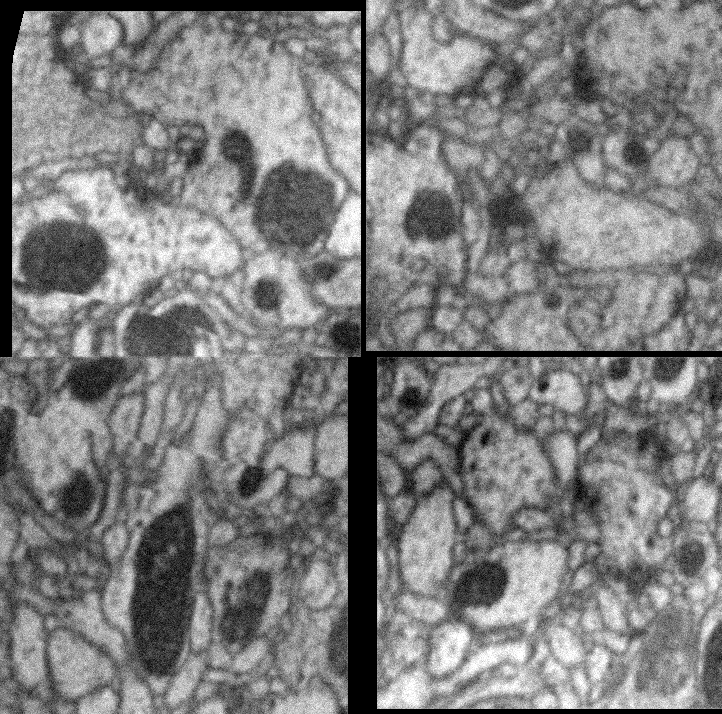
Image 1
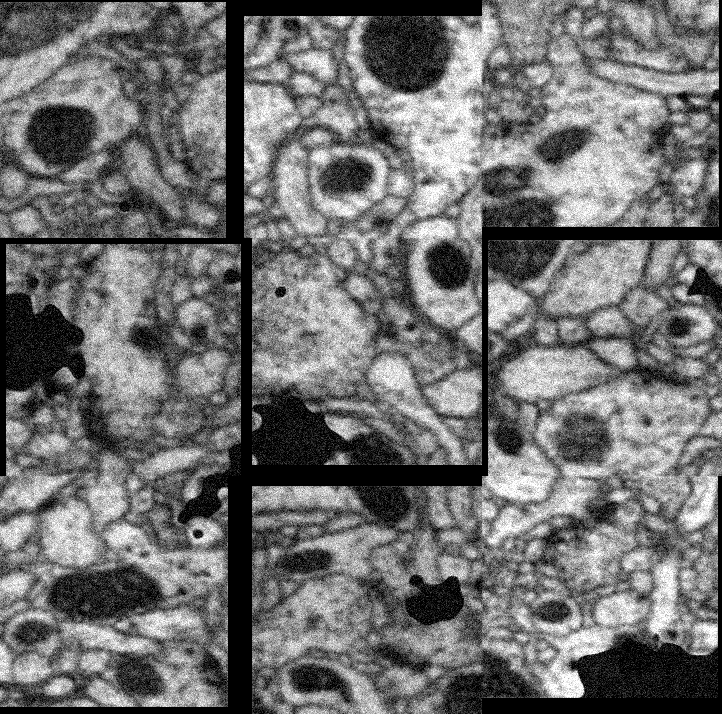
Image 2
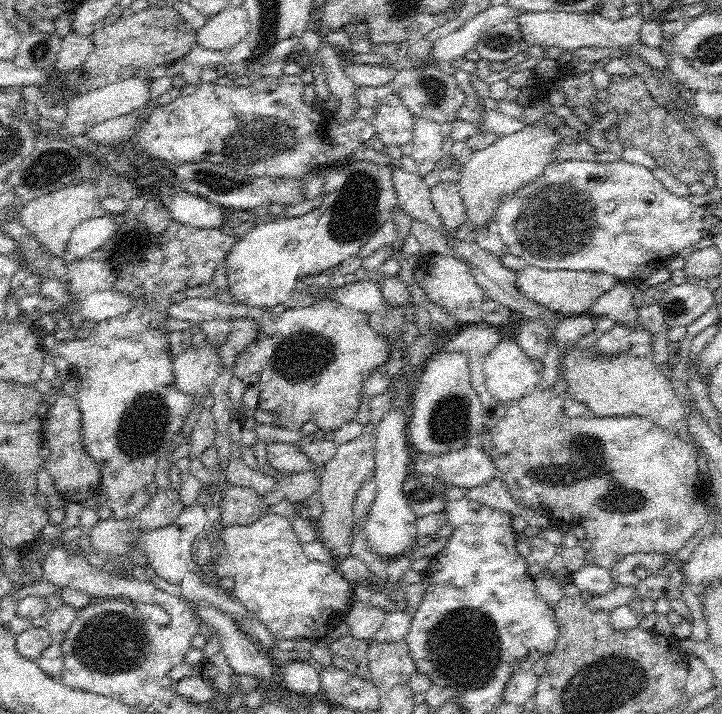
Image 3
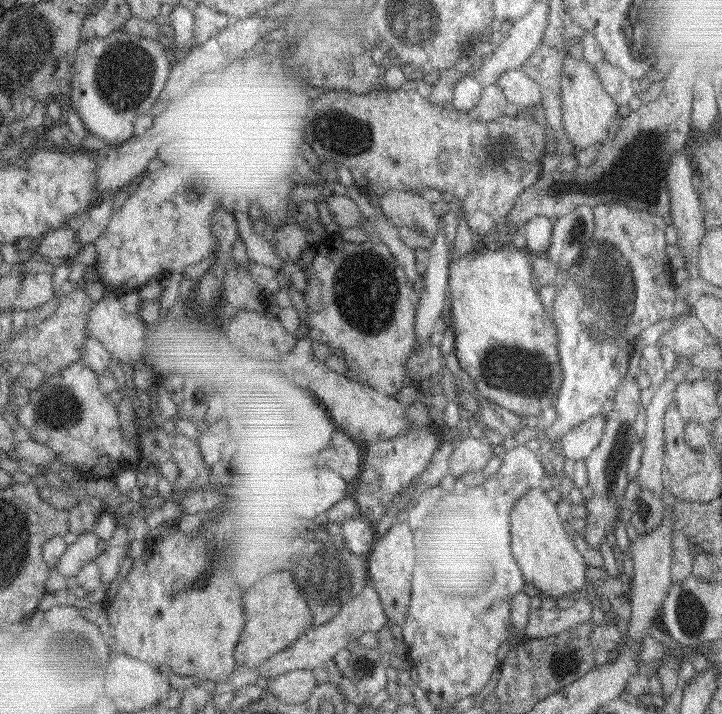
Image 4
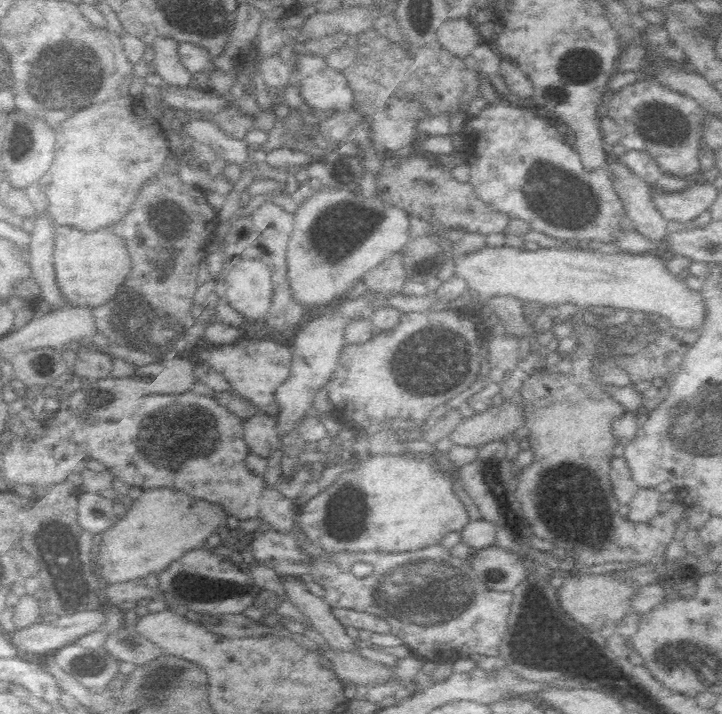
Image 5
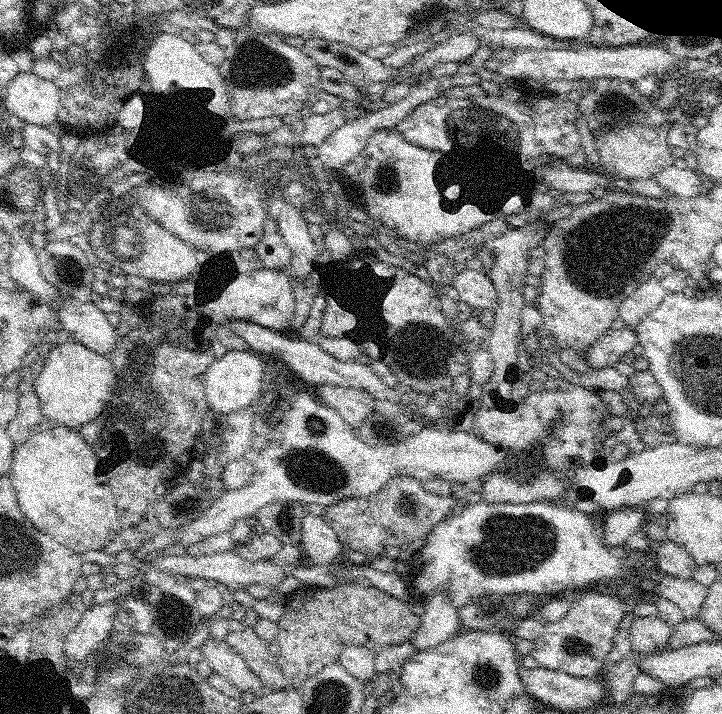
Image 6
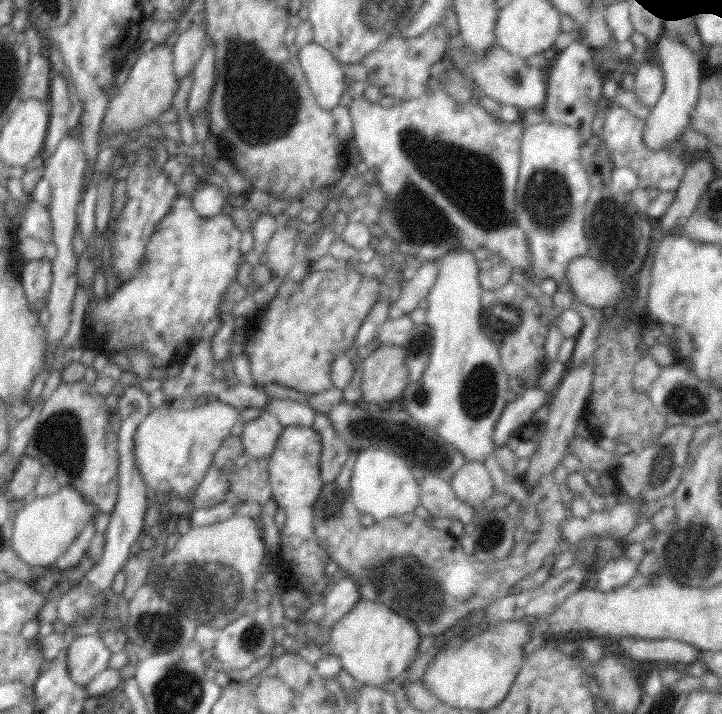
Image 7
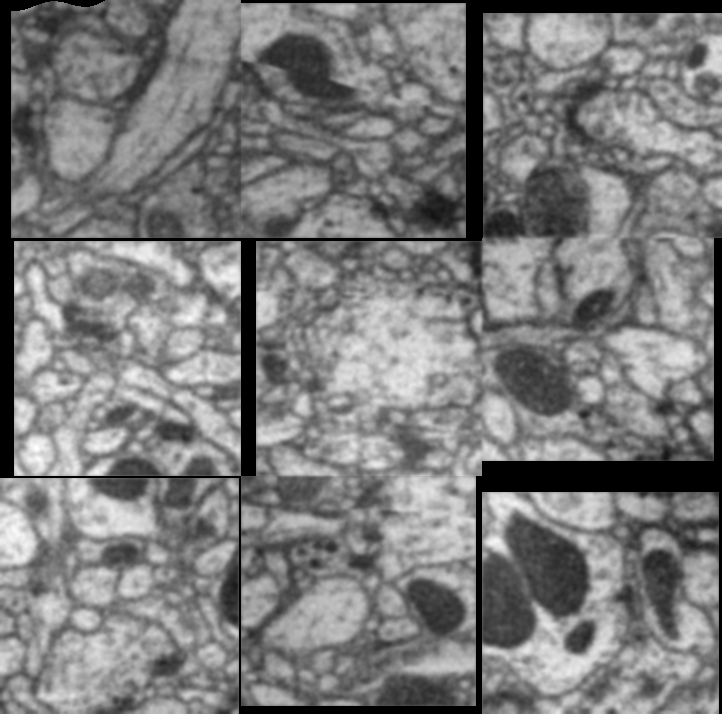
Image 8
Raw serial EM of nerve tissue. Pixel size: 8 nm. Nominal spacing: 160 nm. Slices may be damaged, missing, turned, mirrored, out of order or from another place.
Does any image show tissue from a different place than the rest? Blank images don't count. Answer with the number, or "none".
none

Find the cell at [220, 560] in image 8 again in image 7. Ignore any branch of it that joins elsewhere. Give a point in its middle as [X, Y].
[418, 287]

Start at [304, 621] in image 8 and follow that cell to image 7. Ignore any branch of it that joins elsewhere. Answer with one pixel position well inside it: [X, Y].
[43, 530]

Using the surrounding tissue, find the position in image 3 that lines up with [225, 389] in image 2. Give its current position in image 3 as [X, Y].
[212, 372]

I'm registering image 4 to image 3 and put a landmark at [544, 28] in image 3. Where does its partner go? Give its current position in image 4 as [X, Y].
[650, 576]

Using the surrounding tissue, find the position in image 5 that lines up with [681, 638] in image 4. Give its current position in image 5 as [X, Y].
[73, 648]

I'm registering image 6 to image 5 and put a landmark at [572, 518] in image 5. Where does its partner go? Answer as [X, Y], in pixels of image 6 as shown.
[601, 246]

